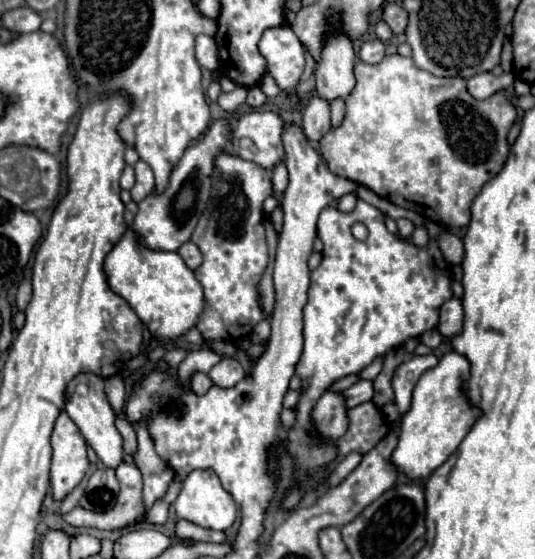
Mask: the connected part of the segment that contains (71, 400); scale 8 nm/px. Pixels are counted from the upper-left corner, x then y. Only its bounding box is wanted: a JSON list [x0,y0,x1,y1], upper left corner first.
[66,374,124,468]

